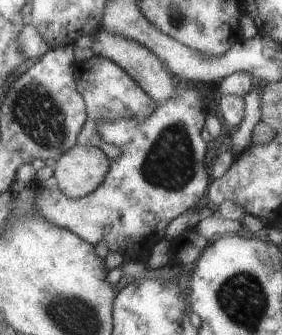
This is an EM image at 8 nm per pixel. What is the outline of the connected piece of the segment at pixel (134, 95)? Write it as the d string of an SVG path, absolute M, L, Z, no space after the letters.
M94 55L84 62L77 63L75 69L79 91L83 93L88 111L87 123L83 131L80 131L79 144L100 147L110 160L118 159L122 155L120 153L122 149L101 139L98 127L100 119L114 120L120 117L146 119L158 109L156 101L116 61Z

